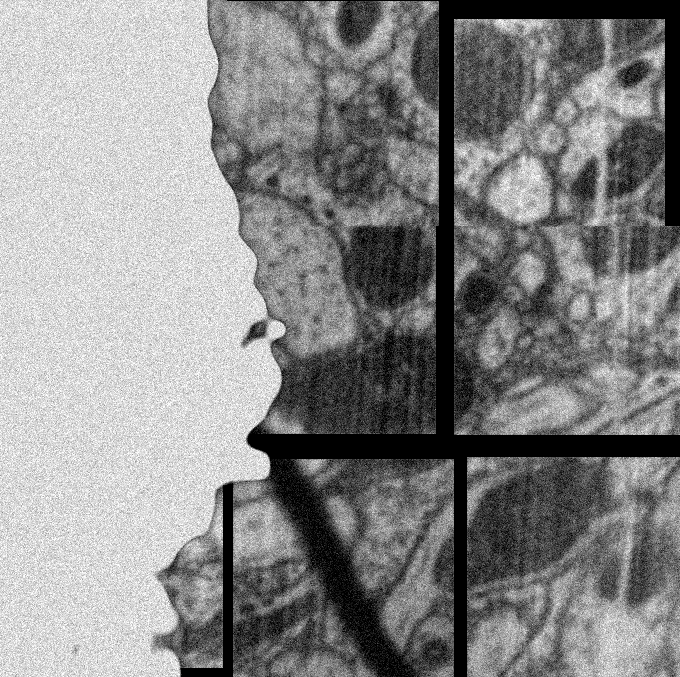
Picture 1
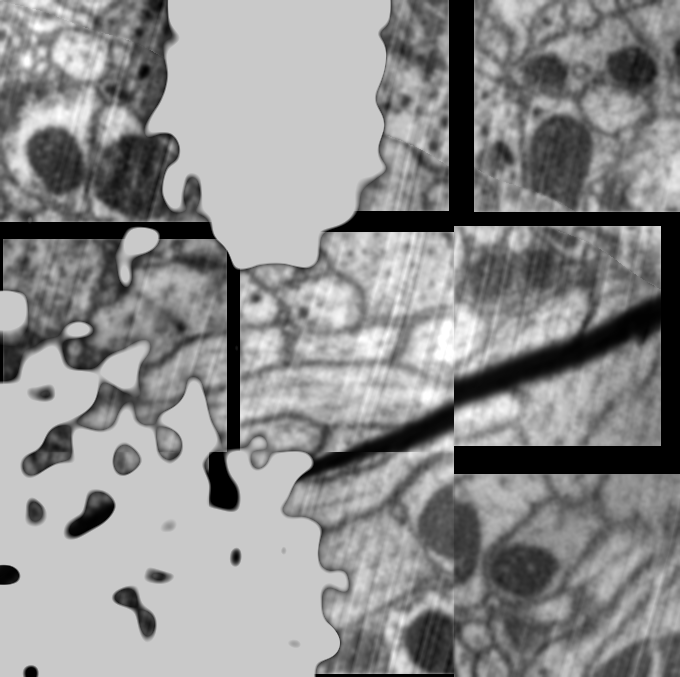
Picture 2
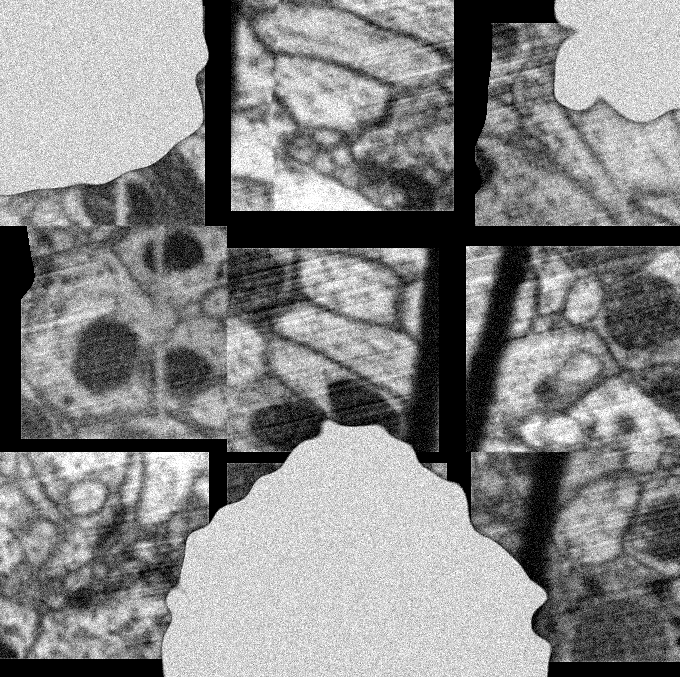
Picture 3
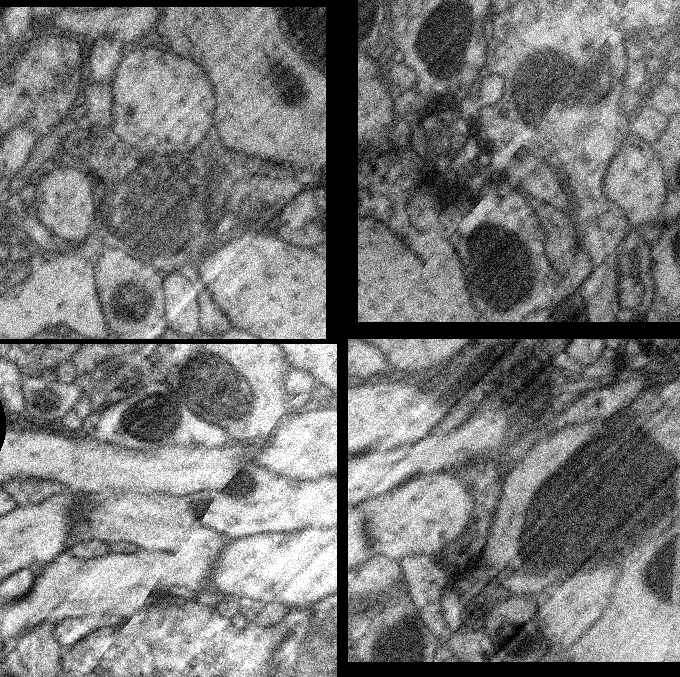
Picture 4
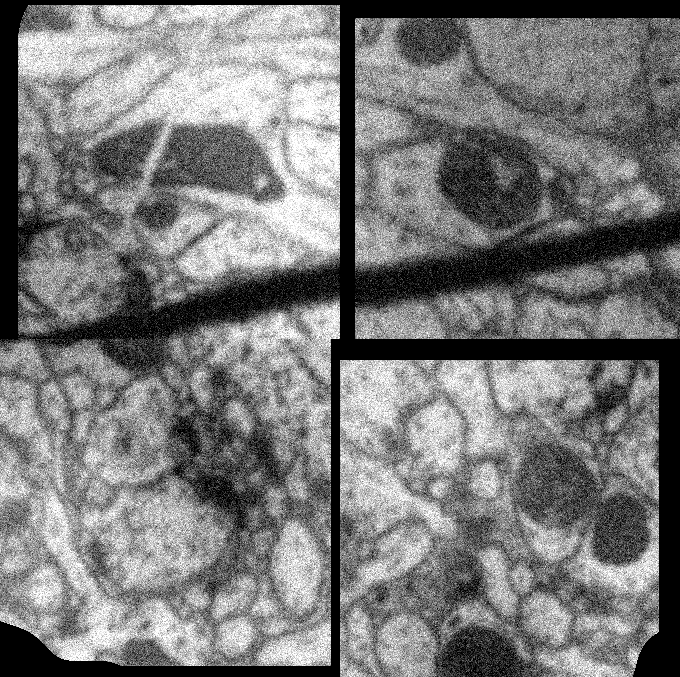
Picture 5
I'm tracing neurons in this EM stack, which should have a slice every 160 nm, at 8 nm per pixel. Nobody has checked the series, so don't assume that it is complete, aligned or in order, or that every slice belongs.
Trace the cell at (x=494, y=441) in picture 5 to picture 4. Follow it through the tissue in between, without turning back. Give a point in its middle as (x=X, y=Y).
(x=236, y=381)

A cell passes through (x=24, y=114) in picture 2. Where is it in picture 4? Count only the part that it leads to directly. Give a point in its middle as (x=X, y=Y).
(x=60, y=291)

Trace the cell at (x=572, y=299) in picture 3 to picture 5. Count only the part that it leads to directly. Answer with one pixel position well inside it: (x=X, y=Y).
(x=483, y=480)

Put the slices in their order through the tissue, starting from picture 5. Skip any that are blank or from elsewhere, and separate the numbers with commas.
5, 2, 3, 4, 1

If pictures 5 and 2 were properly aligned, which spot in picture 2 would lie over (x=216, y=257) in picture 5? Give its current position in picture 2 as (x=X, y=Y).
(x=576, y=299)

